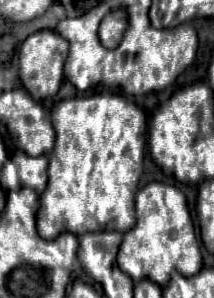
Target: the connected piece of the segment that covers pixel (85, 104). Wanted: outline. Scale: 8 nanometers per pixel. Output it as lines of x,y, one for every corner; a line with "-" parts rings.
92,95
60,101
51,112
56,141
50,151
48,187
40,197
38,233
42,239
54,239
60,233
84,235
90,231
120,231
126,233
134,227
134,195
143,171
146,149
148,117
136,105
126,103
118,95

